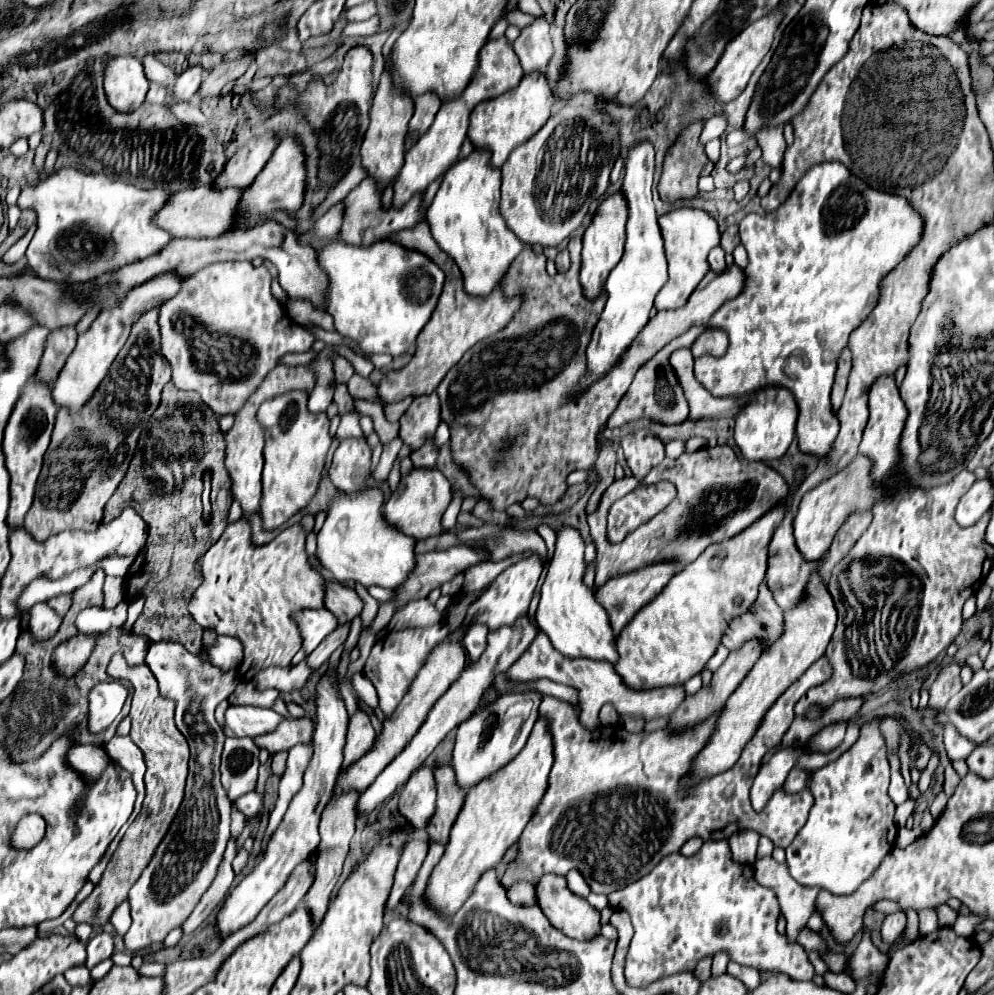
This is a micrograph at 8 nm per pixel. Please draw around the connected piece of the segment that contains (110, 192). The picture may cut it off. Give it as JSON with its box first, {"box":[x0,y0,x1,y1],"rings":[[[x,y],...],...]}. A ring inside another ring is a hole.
{"box":[17,168,171,282],"rings":[[[61,168],[59,172],[43,178],[37,186],[23,188],[17,200],[21,210],[33,208],[37,212],[37,232],[27,248],[27,264],[35,270],[39,278],[45,280],[85,282],[97,278],[99,274],[107,274],[109,270],[127,266],[135,260],[143,260],[159,252],[159,248],[163,248],[171,240],[171,234],[151,224],[151,216],[167,202],[167,198],[169,192],[159,188],[141,190],[131,184],[117,182],[105,174],[81,172],[77,168]]]}

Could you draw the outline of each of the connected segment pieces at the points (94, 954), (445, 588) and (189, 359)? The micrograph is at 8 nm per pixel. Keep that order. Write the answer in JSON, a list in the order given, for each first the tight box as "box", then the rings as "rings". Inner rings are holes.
[{"box":[87,932,113,968],"rings":[[[99,932],[95,934],[89,942],[87,942],[87,968],[93,968],[95,964],[111,958],[113,954],[113,936],[107,932]]]},{"box":[441,574,464,595],"rings":[[[457,574],[451,581],[446,582],[441,586],[442,595],[455,595],[462,589],[464,583],[464,574]]]},{"box":[159,260,313,416],"rings":[[[231,260],[231,262],[215,262],[211,266],[205,266],[203,270],[195,272],[191,278],[187,278],[179,290],[179,294],[171,300],[167,300],[165,304],[161,304],[159,308],[159,328],[161,328],[161,354],[169,360],[171,364],[171,370],[173,370],[173,384],[175,388],[183,390],[183,392],[197,392],[199,398],[203,400],[203,404],[207,408],[211,408],[217,416],[221,414],[235,414],[235,410],[239,410],[239,406],[243,406],[243,402],[249,398],[251,392],[255,392],[255,388],[259,386],[259,382],[265,378],[265,374],[277,364],[277,358],[287,354],[287,352],[307,352],[311,350],[311,344],[313,344],[313,338],[311,338],[311,332],[307,332],[305,328],[297,326],[295,322],[291,322],[289,316],[285,316],[281,304],[273,298],[271,294],[271,274],[265,266],[253,266],[251,262],[241,262],[241,260]],[[187,332],[193,332],[197,334],[197,346],[195,346],[195,340],[193,340],[193,348],[191,348],[191,342],[189,338],[185,336]]]}]

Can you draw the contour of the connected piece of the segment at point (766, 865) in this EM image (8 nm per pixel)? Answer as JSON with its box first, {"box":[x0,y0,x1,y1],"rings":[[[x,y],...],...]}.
{"box":[755,858,819,942],"rings":[[[761,858],[755,862],[755,878],[759,884],[773,888],[781,912],[787,918],[787,936],[795,942],[797,932],[805,926],[805,920],[815,912],[815,900],[819,888],[801,886],[795,882],[785,864],[777,864],[773,858]]]}

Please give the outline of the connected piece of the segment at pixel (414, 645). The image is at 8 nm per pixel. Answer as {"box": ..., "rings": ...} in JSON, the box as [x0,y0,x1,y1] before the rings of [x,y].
{"box":[363,624,451,716],"rings":[[[437,624],[437,626],[431,626],[431,628],[407,628],[407,630],[399,630],[399,632],[391,630],[391,632],[387,632],[385,638],[381,638],[377,642],[377,646],[371,650],[371,654],[367,658],[363,672],[373,682],[373,686],[377,688],[379,706],[381,706],[385,716],[393,714],[395,706],[401,702],[407,688],[415,680],[417,670],[425,664],[429,652],[437,644],[441,644],[449,634],[451,634],[451,630],[445,624],[443,626]]]}

